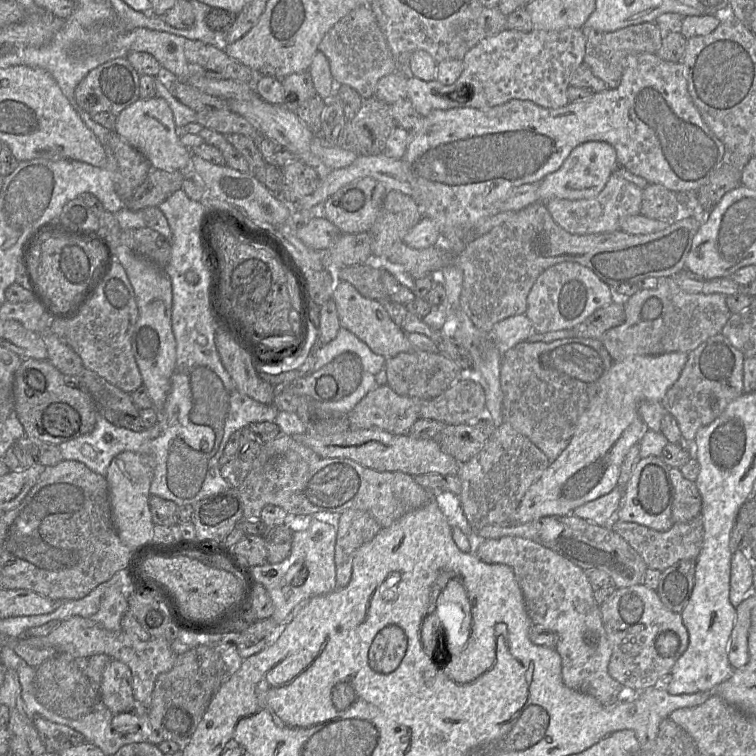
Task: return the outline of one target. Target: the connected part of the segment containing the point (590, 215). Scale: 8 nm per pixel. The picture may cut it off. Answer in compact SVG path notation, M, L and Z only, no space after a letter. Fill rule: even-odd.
M613 173L603 190L594 198L581 200L551 199L545 206L557 225L576 235L608 233L620 230L622 219L640 214L642 191L635 184Z

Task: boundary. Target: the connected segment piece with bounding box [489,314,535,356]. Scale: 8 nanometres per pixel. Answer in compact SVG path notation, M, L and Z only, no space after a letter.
M520 314L497 322L489 333L491 333L502 356L506 350L526 341L533 332L535 331L531 320L526 314Z

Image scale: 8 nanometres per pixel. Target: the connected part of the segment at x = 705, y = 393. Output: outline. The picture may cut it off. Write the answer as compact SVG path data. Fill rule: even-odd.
M719 333L688 352L686 364L676 382L661 400L662 406L677 421L682 442L693 441L697 431L713 422L727 405L744 393L743 361L745 356Z

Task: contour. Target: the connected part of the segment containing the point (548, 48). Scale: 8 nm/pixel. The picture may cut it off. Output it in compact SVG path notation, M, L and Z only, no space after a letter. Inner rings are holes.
M565 28L562 30L532 30L521 32L512 29L487 37L474 45L462 59L463 71L459 78L450 85L440 82L423 81L409 77L407 82L407 98L415 110L427 116L433 110L449 110L453 108L490 109L519 99L529 100L544 108L560 108L569 103L567 89L573 72L583 63L586 49L586 38L583 29Z

